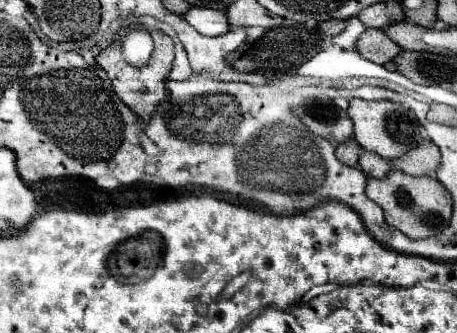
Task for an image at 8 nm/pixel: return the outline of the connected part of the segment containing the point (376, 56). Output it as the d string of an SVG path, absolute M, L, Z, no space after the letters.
M367 28L363 32L363 36L357 40L357 50L359 50L359 54L363 58L367 58L367 60L371 60L375 64L389 64L403 52L379 28Z

